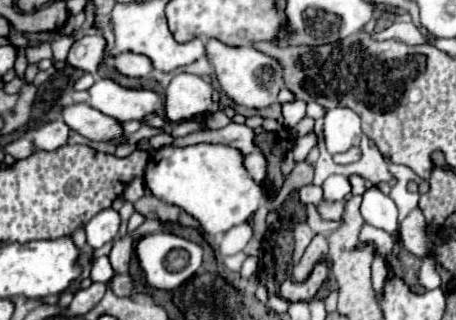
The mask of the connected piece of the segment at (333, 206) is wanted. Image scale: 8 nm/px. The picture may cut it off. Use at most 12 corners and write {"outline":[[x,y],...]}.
{"outline":[[344,201],[316,203],[322,221],[338,221],[344,213]]}

